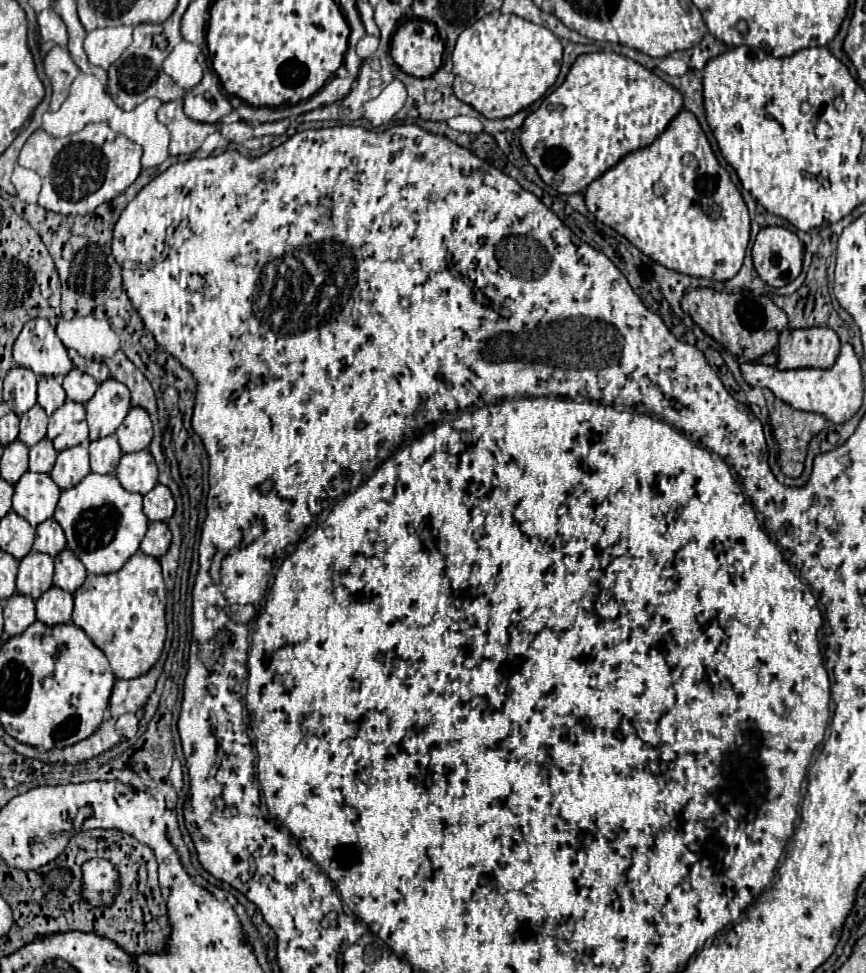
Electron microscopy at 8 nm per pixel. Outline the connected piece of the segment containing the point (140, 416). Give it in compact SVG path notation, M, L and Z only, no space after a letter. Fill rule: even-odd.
M132 406L126 414L124 422L116 430L122 452L138 452L146 450L152 440L152 422L144 408Z

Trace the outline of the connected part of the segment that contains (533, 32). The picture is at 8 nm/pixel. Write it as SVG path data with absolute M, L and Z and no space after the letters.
M488 14L458 36L452 60L452 72L456 76L452 88L456 98L470 104L486 118L508 118L540 100L546 94L546 90L556 82L562 64L562 44L558 36L554 36L548 28L528 22L520 16L500 14L498 18L494 18L492 14Z

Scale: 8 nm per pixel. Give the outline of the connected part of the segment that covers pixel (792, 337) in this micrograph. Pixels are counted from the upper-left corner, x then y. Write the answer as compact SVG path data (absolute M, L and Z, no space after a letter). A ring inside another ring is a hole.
M828 326L782 330L778 340L778 370L830 368L840 354L838 334Z

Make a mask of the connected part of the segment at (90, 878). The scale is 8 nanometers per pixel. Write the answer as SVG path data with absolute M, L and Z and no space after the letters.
M90 860L82 866L84 872L84 888L82 888L82 896L86 900L90 900L94 906L102 906L102 904L112 904L114 894L118 890L116 880L118 880L118 872L114 870L114 866L108 860Z

